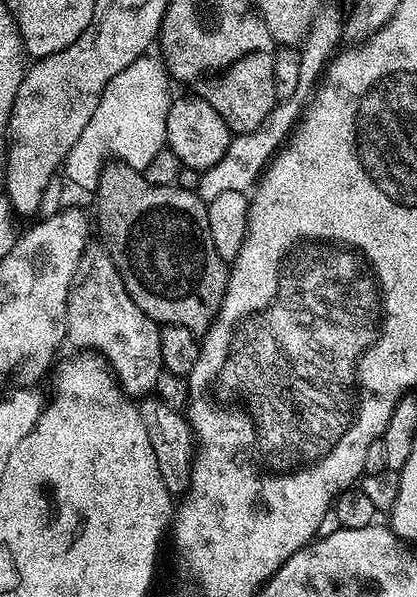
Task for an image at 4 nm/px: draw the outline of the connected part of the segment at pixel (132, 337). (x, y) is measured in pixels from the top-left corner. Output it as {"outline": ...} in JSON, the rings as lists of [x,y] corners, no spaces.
{"outline":[[[99,241],[88,242],[79,258],[67,298],[66,342],[72,343],[75,349],[102,355],[128,395],[147,397],[154,392],[158,378],[165,371],[159,329],[160,324],[137,309],[137,301],[129,297],[107,248]]]}

